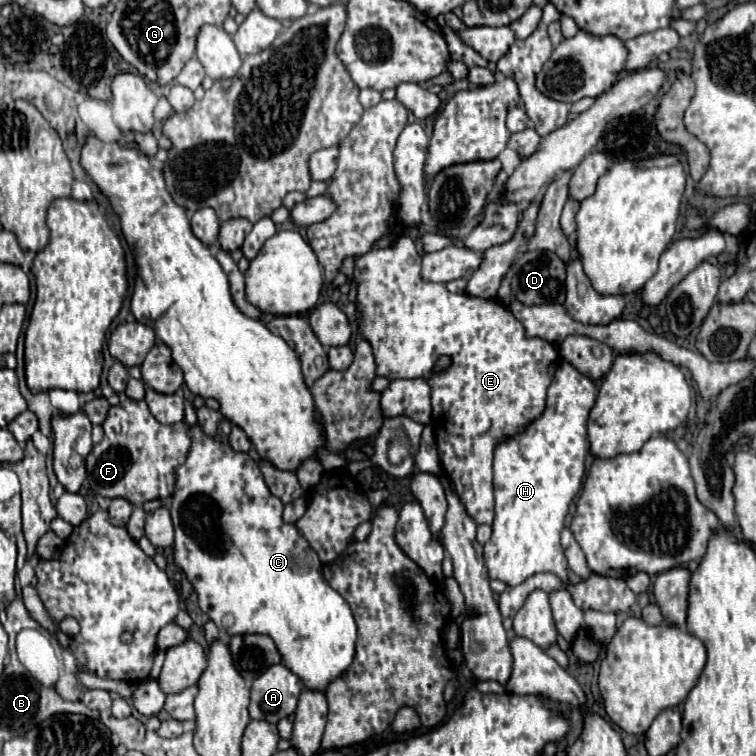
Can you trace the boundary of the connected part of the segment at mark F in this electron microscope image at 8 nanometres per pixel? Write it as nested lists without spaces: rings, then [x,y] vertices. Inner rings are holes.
[[[122,393],[120,405],[110,407],[102,427],[104,437],[86,459],[88,483],[94,493],[110,499],[122,497],[134,505],[166,499],[174,493],[174,469],[184,463],[190,447],[186,423],[162,425],[152,417],[146,401],[134,401]]]

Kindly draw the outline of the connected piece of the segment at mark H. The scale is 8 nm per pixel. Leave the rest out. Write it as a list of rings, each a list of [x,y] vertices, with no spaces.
[[[562,363],[548,387],[546,409],[540,419],[530,423],[530,427],[502,441],[494,451],[494,523],[492,537],[484,545],[484,565],[490,579],[500,579],[506,585],[520,585],[536,573],[554,573],[564,585],[568,585],[568,561],[564,549],[560,547],[560,531],[564,527],[570,503],[579,494],[586,474],[585,461],[588,454],[588,433],[586,421],[588,413],[596,401],[596,385],[592,379],[576,371],[570,363]]]

